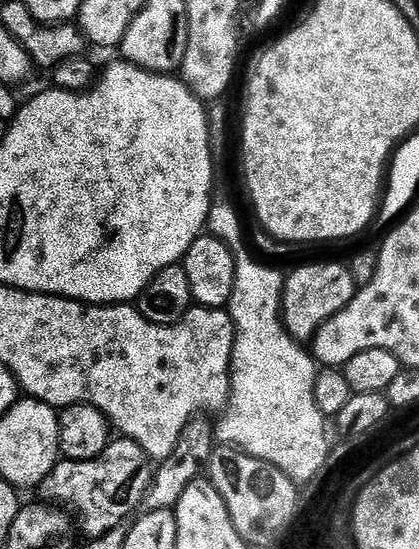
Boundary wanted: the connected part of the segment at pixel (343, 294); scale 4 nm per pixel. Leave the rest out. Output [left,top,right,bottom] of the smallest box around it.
[281,263,356,343]

